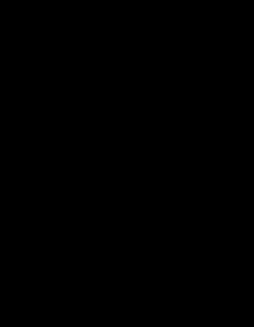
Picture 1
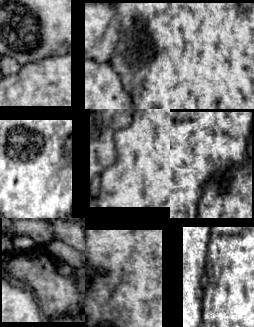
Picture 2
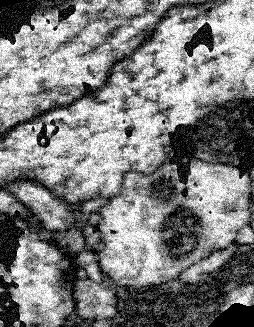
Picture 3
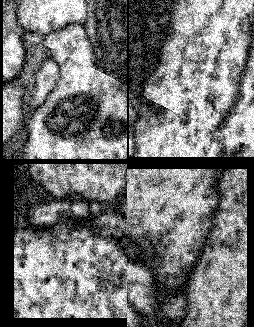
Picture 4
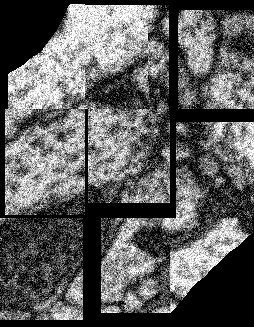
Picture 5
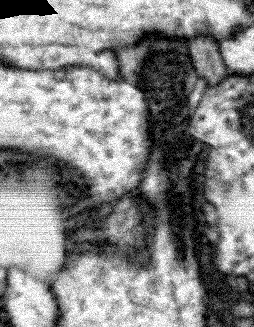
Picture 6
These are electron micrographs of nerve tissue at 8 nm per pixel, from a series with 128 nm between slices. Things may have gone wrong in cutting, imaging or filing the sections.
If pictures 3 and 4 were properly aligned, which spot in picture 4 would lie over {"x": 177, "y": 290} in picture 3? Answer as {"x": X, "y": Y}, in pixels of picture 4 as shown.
{"x": 10, "y": 133}

